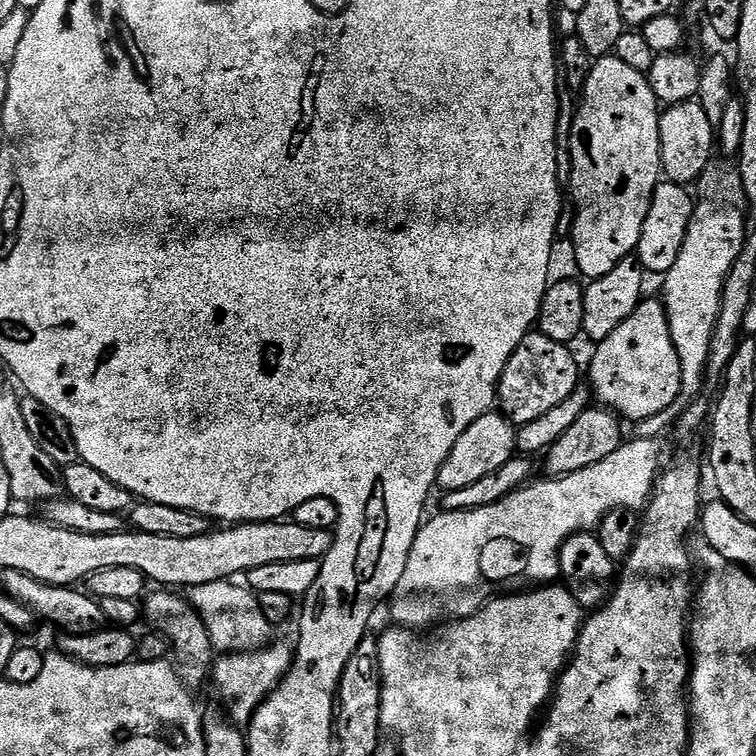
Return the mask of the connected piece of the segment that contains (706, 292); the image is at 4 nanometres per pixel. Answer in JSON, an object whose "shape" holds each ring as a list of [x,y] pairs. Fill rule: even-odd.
{"shape":[[[719,162],[708,164],[704,173],[700,175],[698,181],[700,196],[698,192],[694,200],[694,214],[690,218],[690,226],[686,230],[686,242],[682,242],[682,254],[678,254],[678,262],[674,262],[674,266],[663,277],[662,303],[668,315],[670,334],[674,338],[674,346],[678,350],[678,358],[682,366],[681,389],[685,397],[692,396],[688,398],[697,397],[694,395],[699,392],[702,382],[705,381],[710,342],[716,329],[716,319],[720,313],[720,299],[726,282],[726,274],[730,274],[730,270],[742,250],[744,227],[748,221],[748,195],[737,165],[732,162],[724,163],[728,164],[719,164]]]}

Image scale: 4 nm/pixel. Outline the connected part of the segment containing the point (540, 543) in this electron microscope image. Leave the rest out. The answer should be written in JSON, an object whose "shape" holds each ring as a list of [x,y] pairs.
{"shape":[[[656,438],[635,439],[629,444],[628,441],[622,442],[614,454],[602,458],[602,462],[594,462],[594,466],[586,466],[586,470],[529,482],[497,504],[461,512],[441,511],[433,520],[425,519],[414,538],[410,562],[406,562],[406,574],[402,574],[402,582],[398,582],[394,593],[396,605],[392,608],[392,616],[396,620],[393,621],[405,628],[424,630],[445,618],[473,616],[488,603],[493,595],[492,588],[524,590],[529,586],[548,586],[559,581],[560,547],[569,537],[575,532],[595,529],[600,519],[614,508],[640,510],[647,505],[656,478],[662,471],[661,441]]]}

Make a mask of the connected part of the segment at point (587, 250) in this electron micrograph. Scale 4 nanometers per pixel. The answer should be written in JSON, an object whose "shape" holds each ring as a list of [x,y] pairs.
{"shape":[[[615,54],[599,57],[593,63],[579,96],[580,109],[577,110],[576,117],[572,120],[572,133],[568,136],[568,148],[572,151],[572,200],[576,203],[576,221],[572,224],[572,248],[576,251],[576,264],[580,267],[581,272],[579,275],[588,276],[587,279],[593,281],[602,278],[602,274],[610,274],[610,270],[614,270],[614,266],[618,266],[618,262],[633,255],[638,246],[638,238],[642,238],[642,226],[646,222],[646,214],[650,210],[652,195],[656,185],[662,180],[660,167],[660,114],[662,108],[650,86],[647,75],[633,70],[631,66],[626,66],[626,62],[619,60]]]}

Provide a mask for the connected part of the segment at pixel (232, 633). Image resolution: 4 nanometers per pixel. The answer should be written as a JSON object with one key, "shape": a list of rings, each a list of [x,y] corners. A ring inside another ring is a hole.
{"shape":[[[232,580],[206,582],[202,586],[191,589],[190,603],[200,613],[202,622],[212,640],[213,649],[217,653],[250,652],[265,647],[273,639],[273,625],[268,623],[257,593],[243,583]]]}

